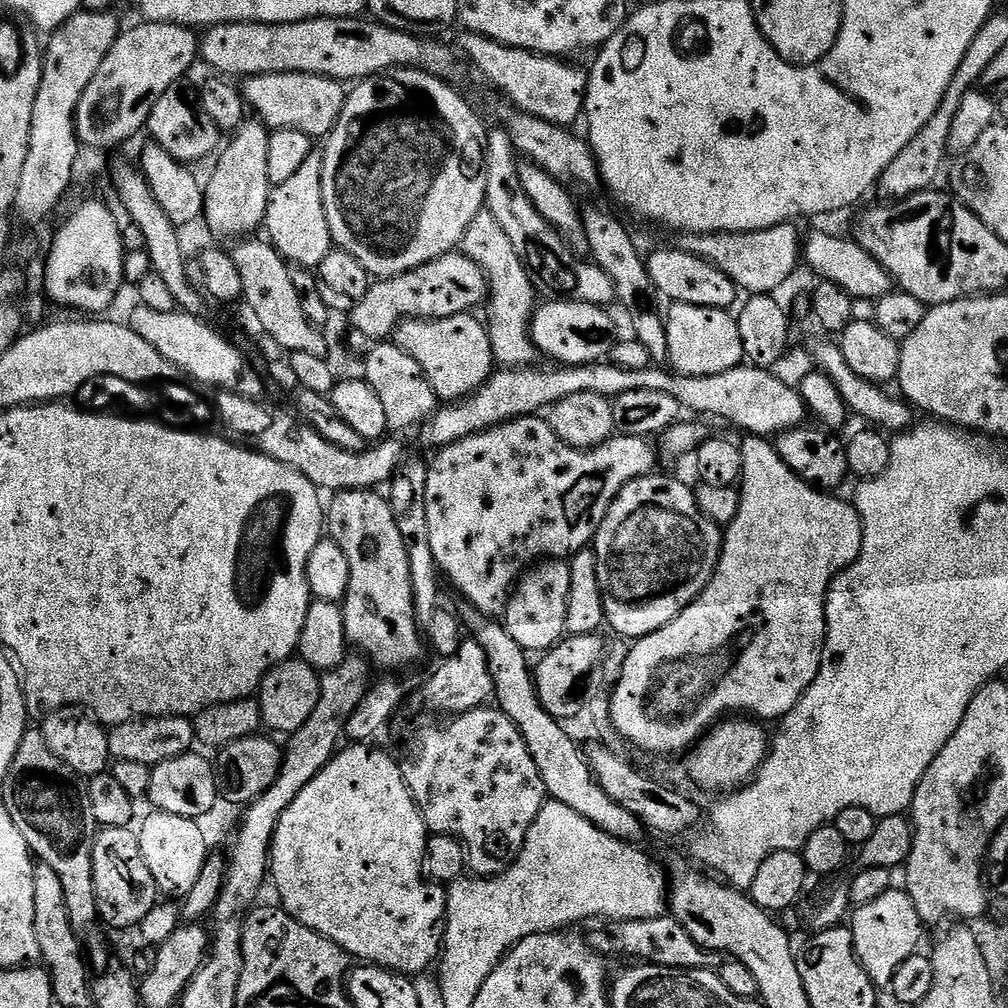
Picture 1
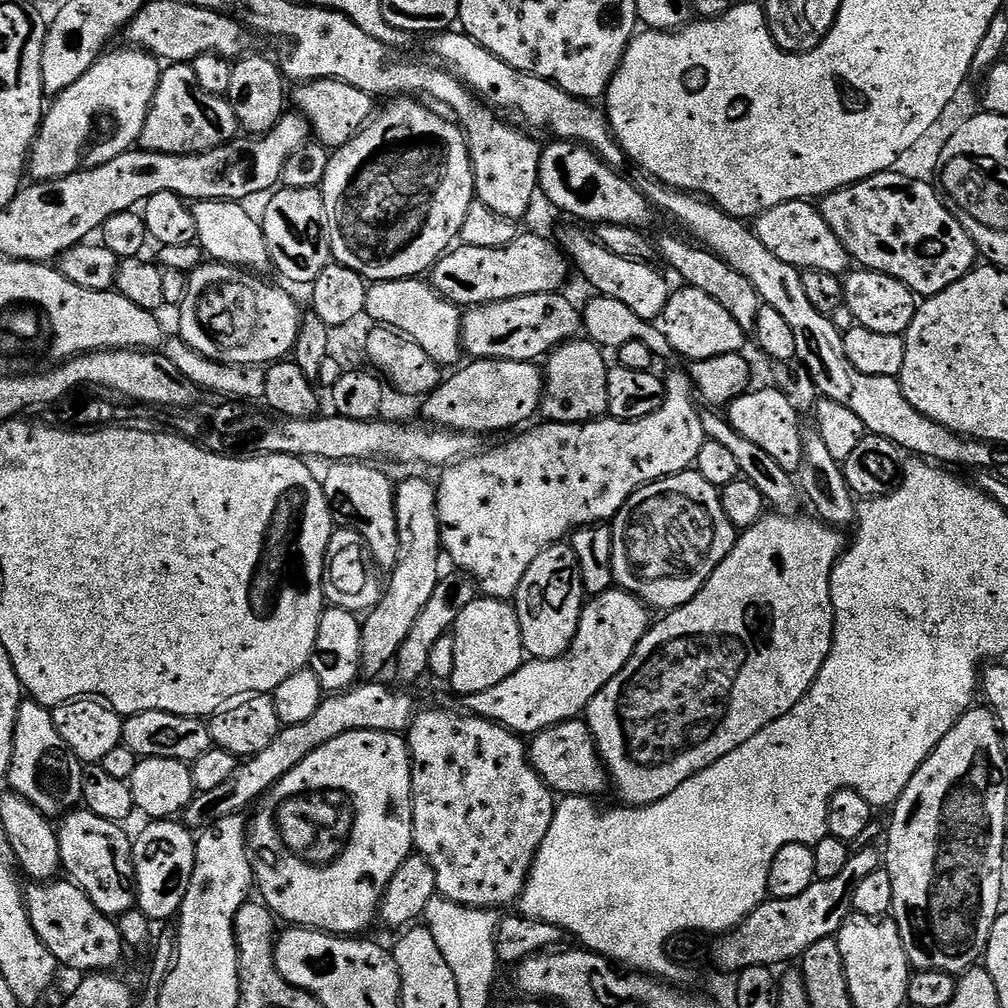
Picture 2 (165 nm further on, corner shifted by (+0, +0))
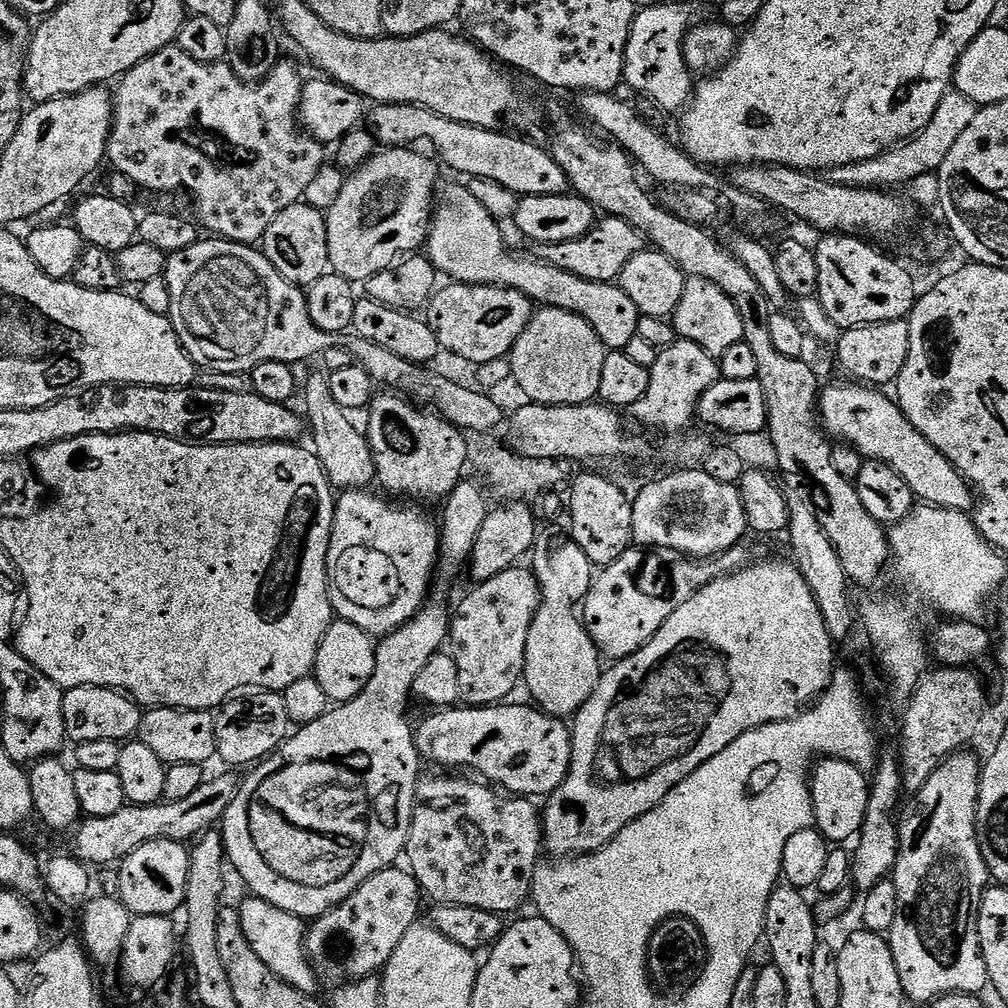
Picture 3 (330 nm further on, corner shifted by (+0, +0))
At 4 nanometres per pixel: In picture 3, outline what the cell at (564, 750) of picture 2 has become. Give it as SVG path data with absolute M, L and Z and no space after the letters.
M501 702L495 706L457 706L455 708L446 708L443 710L433 711L432 716L428 716L419 725L414 728L416 737L416 748L419 750L421 757L425 761L433 760L436 764L441 764L444 770L464 770L460 768L469 768L469 773L475 774L481 781L487 782L489 785L495 786L497 789L503 790L505 793L522 796L525 798L547 798L558 790L558 786L562 786L562 782L566 778L566 774L572 765L572 730L571 727L563 719L555 716L549 716L547 712L540 711L539 707L531 706L527 708L524 704L512 704L513 702Z

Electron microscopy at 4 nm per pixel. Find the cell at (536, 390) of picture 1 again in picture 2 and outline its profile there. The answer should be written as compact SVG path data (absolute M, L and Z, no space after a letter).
M477 359L468 363L472 364L457 367L453 376L445 375L435 390L423 397L423 419L429 425L448 428L452 432L511 433L527 425L527 420L539 413L540 400L544 397L544 374L539 367L536 369L535 363L527 360Z

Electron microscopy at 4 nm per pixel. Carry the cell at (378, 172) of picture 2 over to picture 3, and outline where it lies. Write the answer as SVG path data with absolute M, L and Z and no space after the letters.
M384 148L345 179L338 202L334 202L332 209L326 213L328 263L335 275L353 282L366 282L374 274L393 267L401 257L407 258L425 247L434 197L438 191L436 168L437 161L429 156L411 152L408 148Z

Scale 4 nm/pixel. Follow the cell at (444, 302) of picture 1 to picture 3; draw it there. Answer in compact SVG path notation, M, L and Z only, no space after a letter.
M604 216L597 219L595 226L582 238L574 242L558 242L545 244L539 249L539 259L558 266L558 270L566 270L570 274L578 274L578 278L586 278L590 282L611 284L619 281L622 270L634 254L638 254L645 247L646 241L630 222L617 216Z

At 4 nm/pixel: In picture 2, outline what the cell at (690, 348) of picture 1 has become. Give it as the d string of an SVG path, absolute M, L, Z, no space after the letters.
M680 286L668 297L662 317L662 329L669 339L669 349L678 355L685 356L685 361L718 358L718 354L734 354L744 352L746 348L746 334L742 326L729 312L710 294L697 288Z

